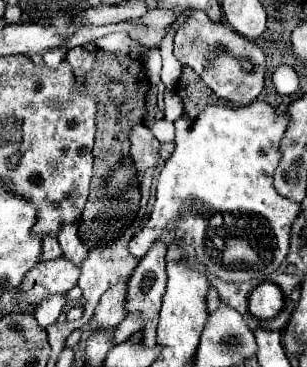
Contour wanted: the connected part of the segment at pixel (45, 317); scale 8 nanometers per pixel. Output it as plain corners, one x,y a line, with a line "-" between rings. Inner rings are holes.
49,295
47,299
43,299
43,303
39,303
39,307
35,307
35,313
33,313
35,319
37,319
37,323
43,329
49,327
51,323
55,323
57,317
59,317
59,313
63,311
65,303
67,303
65,295

